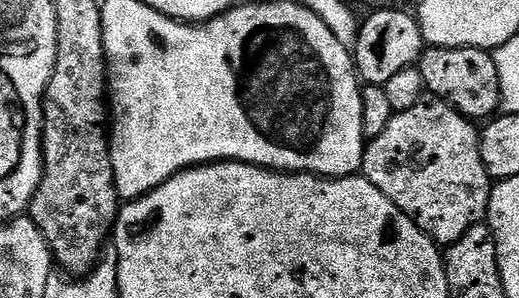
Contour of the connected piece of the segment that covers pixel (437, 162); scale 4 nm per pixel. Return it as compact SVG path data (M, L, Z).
M422 98L411 110L394 112L387 130L379 138L365 145L365 157L361 172L369 179L371 186L379 190L407 218L419 226L438 245L454 244L471 226L482 223L489 215L489 194L491 181L483 166L481 157L481 134L478 125L470 117L457 112L446 100Z

